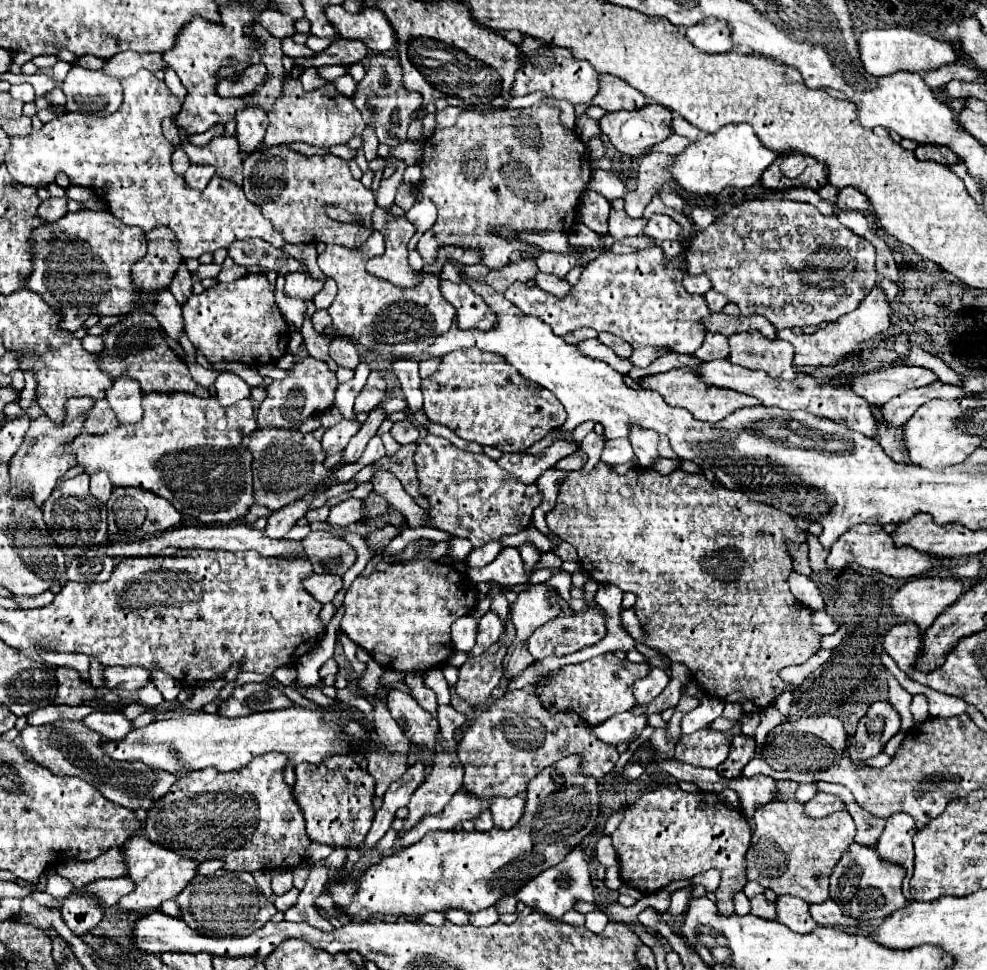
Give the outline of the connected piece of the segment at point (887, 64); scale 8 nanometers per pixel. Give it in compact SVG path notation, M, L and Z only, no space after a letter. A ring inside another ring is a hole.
M890 28L890 30L868 30L860 36L860 58L864 68L872 76L886 76L898 70L906 72L928 72L940 66L958 62L958 54L948 42L936 40L928 34L918 34L908 28Z

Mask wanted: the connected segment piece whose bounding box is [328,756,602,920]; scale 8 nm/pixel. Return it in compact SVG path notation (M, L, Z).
M568 756L532 778L524 816L512 830L428 832L418 844L370 866L358 882L352 874L342 882L330 880L328 894L352 920L366 920L376 912L404 916L448 908L478 912L494 906L502 896L516 894L540 870L556 866L568 850L574 850L598 826L600 812L598 780L584 776L580 760Z

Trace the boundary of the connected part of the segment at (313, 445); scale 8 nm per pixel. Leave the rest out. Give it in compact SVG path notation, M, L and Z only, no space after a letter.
M262 428L246 436L244 446L252 452L252 472L254 472L254 500L270 510L280 510L308 492L330 484L330 470L324 466L328 454L324 454L320 442L312 434L302 434L296 430L274 430Z

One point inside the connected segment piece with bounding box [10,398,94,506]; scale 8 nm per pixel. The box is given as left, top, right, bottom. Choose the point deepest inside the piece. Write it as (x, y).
(41, 461)

